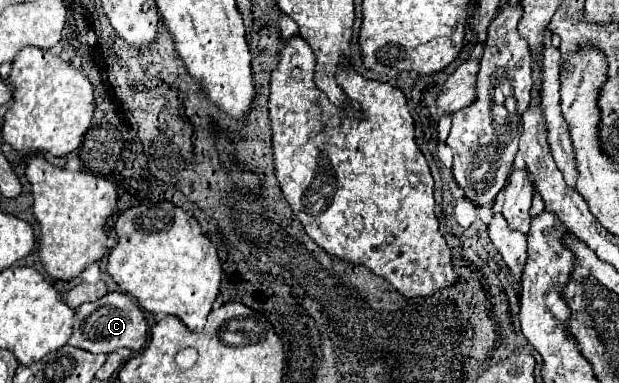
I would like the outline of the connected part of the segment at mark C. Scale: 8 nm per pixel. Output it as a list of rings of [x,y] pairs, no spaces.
[[[108,292],[96,302],[82,304],[78,310],[78,322],[74,324],[74,334],[68,344],[88,350],[92,354],[110,354],[118,348],[130,348],[134,352],[142,350],[148,336],[148,324],[142,308],[124,292]]]

